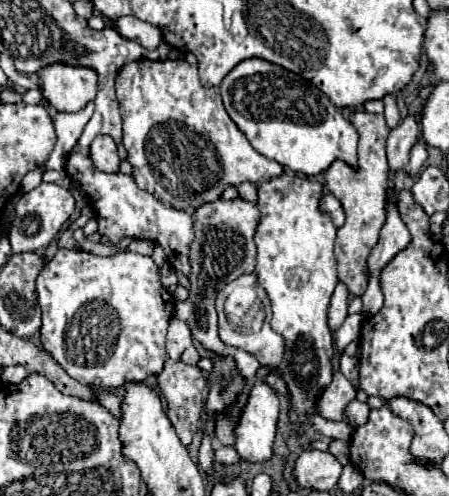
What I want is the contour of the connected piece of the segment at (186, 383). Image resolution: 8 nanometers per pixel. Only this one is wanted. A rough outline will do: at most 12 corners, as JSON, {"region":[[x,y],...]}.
{"region":[[167,360],[157,376],[167,416],[181,442],[199,430],[199,366]]}

